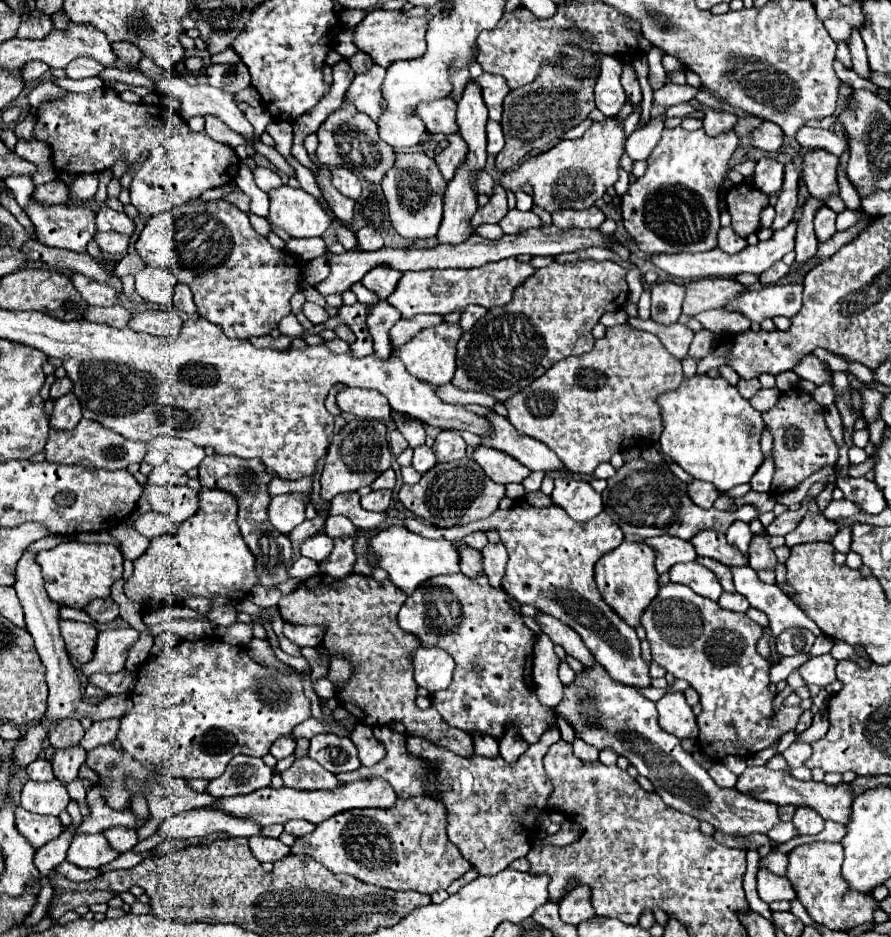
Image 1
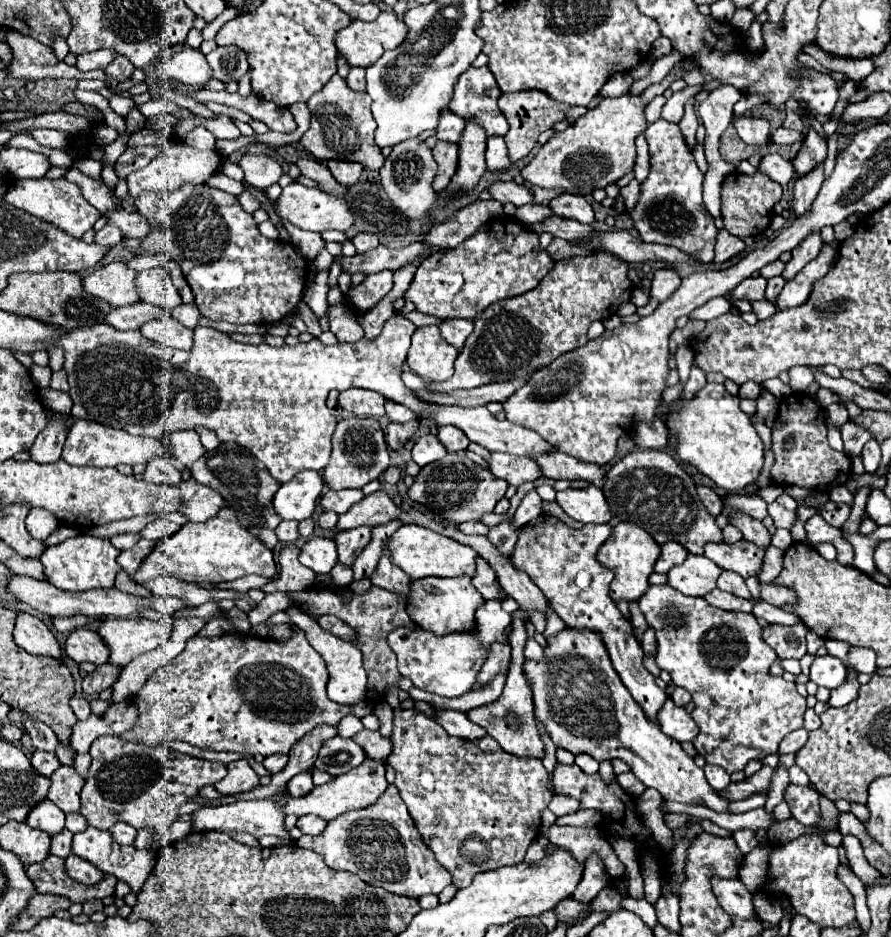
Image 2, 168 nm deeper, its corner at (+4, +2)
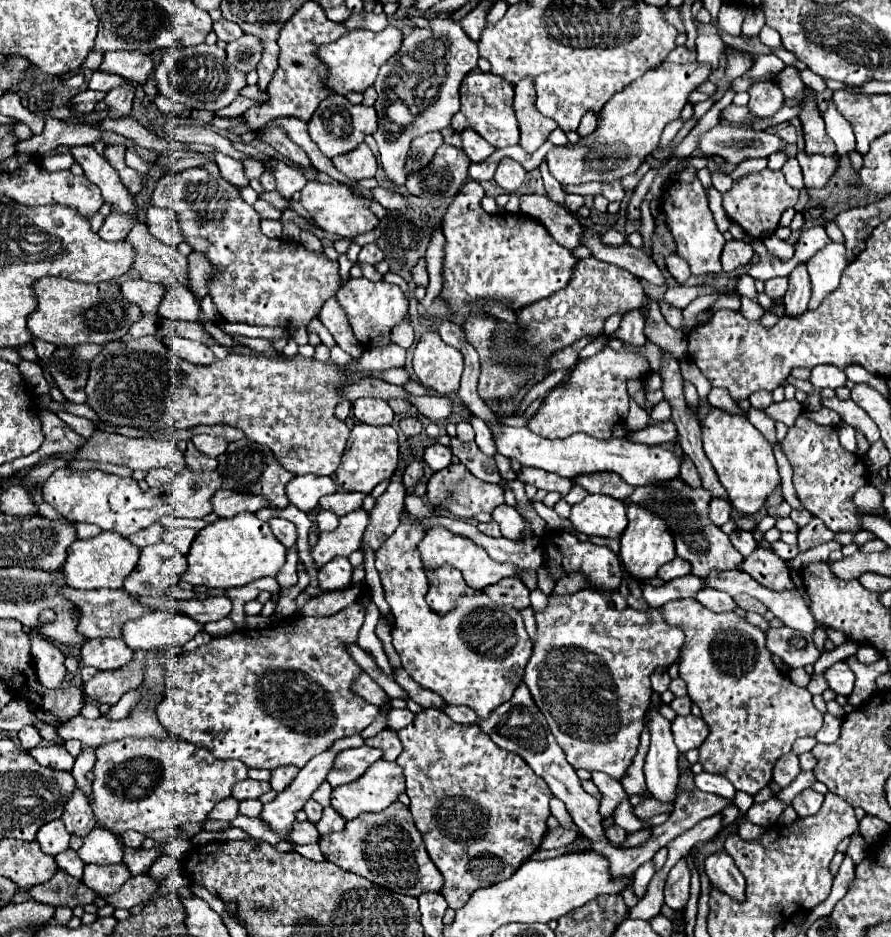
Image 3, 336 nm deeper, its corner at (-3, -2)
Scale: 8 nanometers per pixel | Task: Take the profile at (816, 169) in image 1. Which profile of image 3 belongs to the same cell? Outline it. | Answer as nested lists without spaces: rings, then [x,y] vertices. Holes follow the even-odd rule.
[[[807,94],[801,100],[799,120],[801,120],[801,126],[803,126],[803,136],[805,136],[805,152],[807,154],[833,156],[835,144],[825,132],[825,122],[823,122],[821,112],[817,110],[817,102],[815,102],[813,94]]]

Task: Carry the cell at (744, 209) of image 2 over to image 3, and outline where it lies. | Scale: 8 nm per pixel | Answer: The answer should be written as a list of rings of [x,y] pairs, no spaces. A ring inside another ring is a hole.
[[[761,170],[761,172],[753,172],[747,174],[743,178],[739,178],[733,188],[729,192],[723,194],[723,208],[727,210],[727,216],[739,224],[749,236],[763,240],[767,236],[771,236],[777,226],[779,226],[779,218],[787,208],[793,208],[797,204],[799,198],[799,190],[793,190],[787,182],[781,170]]]

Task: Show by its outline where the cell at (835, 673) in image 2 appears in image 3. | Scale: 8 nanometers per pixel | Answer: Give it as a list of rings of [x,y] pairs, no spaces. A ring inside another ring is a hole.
[[[837,662],[831,668],[827,668],[825,678],[829,682],[829,688],[841,696],[849,696],[855,688],[855,674],[847,662]]]

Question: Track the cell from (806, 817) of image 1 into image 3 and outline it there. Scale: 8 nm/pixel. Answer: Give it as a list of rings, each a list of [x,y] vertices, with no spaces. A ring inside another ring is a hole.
[[[807,788],[807,790],[803,790],[803,792],[799,792],[799,794],[795,796],[795,800],[793,800],[791,806],[795,808],[795,812],[797,812],[801,818],[805,818],[805,816],[815,814],[815,812],[821,808],[821,804],[823,804],[823,794]]]

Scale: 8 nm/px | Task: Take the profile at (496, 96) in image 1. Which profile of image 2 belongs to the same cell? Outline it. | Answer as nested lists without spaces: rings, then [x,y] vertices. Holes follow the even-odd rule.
[[[488,66],[470,68],[458,78],[454,98],[450,100],[448,108],[462,118],[474,118],[488,136],[504,136],[508,132],[508,122],[498,108],[500,94],[502,92],[498,90]]]

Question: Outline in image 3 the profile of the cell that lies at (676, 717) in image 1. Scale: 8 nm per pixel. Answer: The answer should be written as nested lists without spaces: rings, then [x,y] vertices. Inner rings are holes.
[[[689,714],[689,716],[677,716],[671,726],[671,732],[673,732],[679,752],[685,754],[687,750],[699,748],[703,744],[703,740],[709,734],[709,728],[703,722],[703,718]]]

